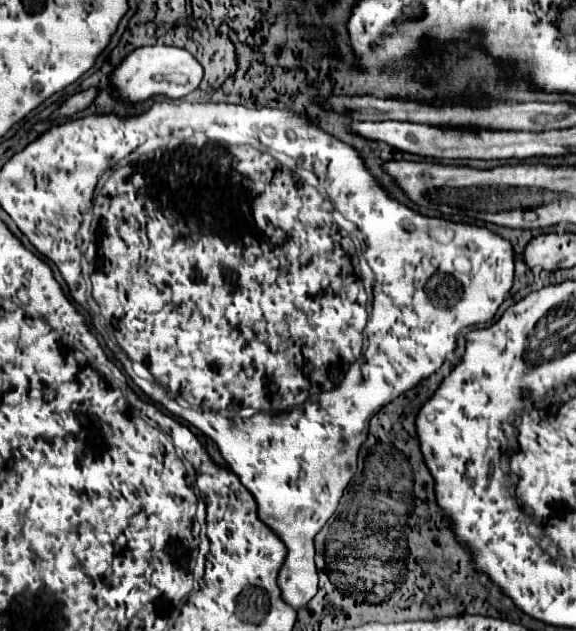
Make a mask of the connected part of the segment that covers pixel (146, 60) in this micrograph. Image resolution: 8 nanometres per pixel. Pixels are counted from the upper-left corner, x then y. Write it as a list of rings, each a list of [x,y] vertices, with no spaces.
[[[146,46],[130,52],[124,62],[114,70],[112,80],[116,84],[116,94],[130,102],[144,102],[150,96],[164,94],[168,98],[184,98],[194,92],[204,78],[204,68],[186,50],[174,46]]]

